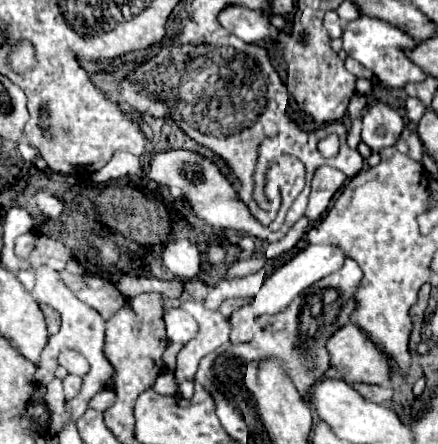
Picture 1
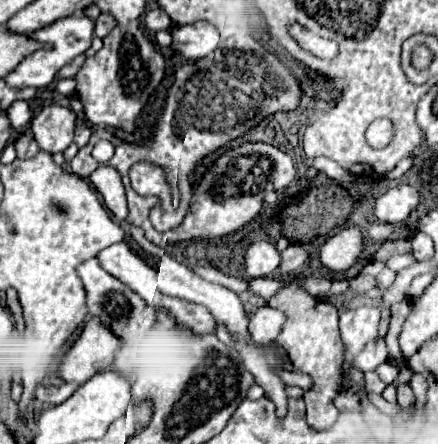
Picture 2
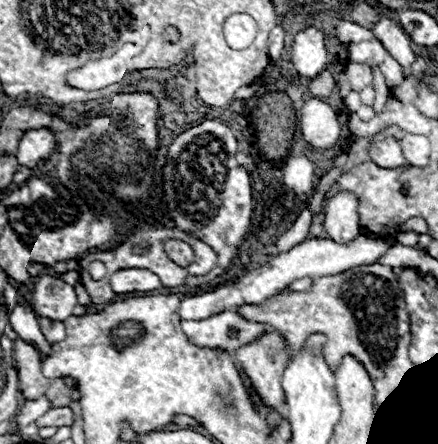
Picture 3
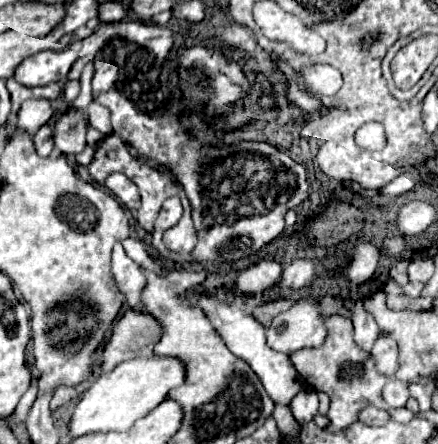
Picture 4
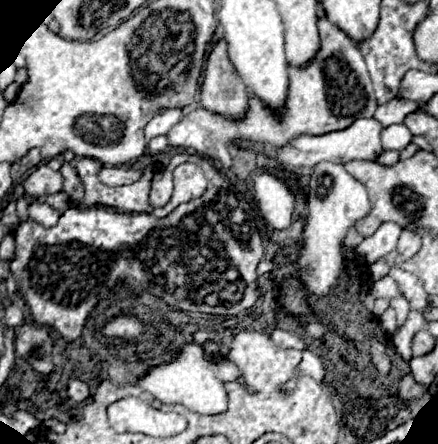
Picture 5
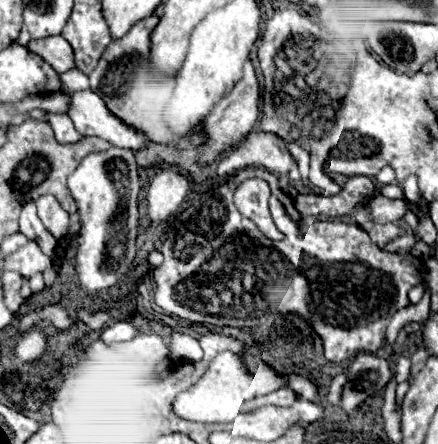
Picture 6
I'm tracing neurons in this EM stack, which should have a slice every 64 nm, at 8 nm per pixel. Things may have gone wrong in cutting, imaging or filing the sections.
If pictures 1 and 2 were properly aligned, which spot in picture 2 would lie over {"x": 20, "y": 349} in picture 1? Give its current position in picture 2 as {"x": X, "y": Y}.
{"x": 421, "y": 350}

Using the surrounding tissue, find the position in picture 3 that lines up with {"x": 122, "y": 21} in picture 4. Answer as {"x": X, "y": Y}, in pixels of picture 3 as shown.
{"x": 4, "y": 205}

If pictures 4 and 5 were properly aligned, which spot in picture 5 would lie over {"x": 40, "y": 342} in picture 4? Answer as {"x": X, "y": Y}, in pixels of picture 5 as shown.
{"x": 152, "y": 10}

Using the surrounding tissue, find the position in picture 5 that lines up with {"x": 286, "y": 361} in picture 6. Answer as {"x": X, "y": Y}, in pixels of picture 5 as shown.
{"x": 121, "y": 351}

